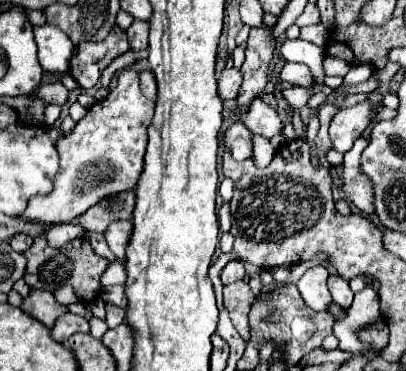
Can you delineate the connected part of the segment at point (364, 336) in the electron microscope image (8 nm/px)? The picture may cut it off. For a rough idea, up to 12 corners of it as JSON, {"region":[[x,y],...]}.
{"region":[[374,322],[358,332],[360,342],[374,350],[388,346],[388,326]]}

